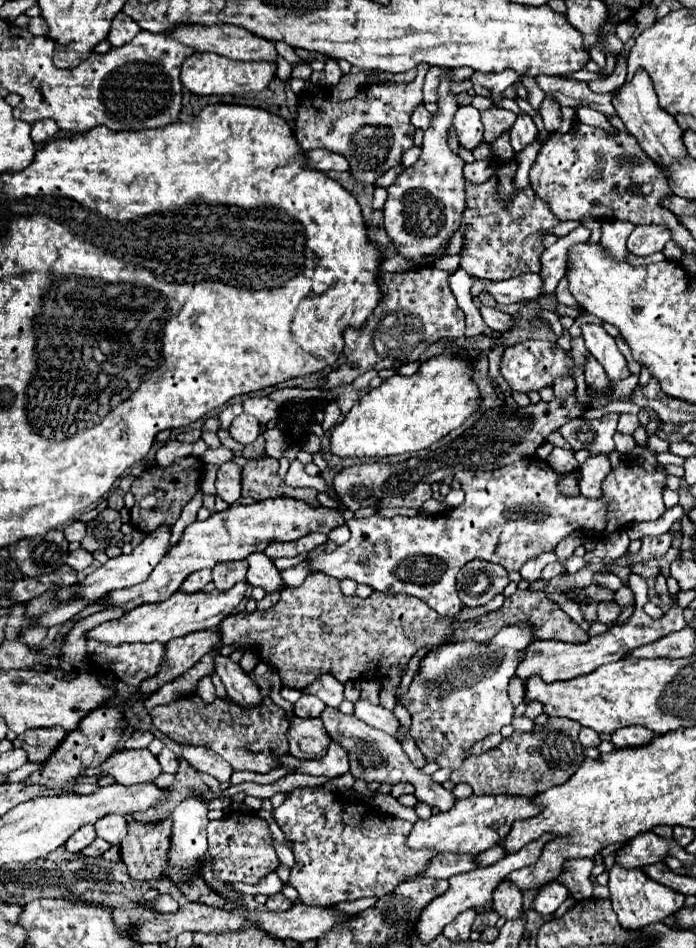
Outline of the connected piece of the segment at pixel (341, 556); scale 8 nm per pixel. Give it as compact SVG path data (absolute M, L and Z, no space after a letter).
M534 457L534 459L520 459L520 461L516 461L516 463L510 463L510 465L506 465L506 467L500 467L500 469L496 469L496 471L458 471L454 477L460 481L460 487L462 487L462 491L466 493L466 499L464 499L462 505L458 505L458 507L454 507L454 509L450 509L450 511L432 515L432 517L416 515L416 517L392 517L392 519L386 519L386 517L380 517L380 515L372 515L372 517L368 517L368 519L350 519L346 525L348 525L352 537L350 537L344 545L338 545L336 551L332 551L332 553L320 551L318 555L310 555L310 557L306 559L310 573L324 573L324 575L330 575L330 577L334 577L334 579L338 579L338 581L342 581L342 579L352 579L352 581L356 581L356 583L364 583L364 585L372 587L374 591L382 591L382 593L388 593L388 595L398 595L398 593L416 595L418 599L422 599L424 603L428 603L428 607L432 607L436 613L440 613L440 615L444 615L444 617L454 617L454 615L462 609L462 603L460 603L460 599L456 597L456 573L458 573L468 561L486 559L486 561L492 561L492 563L502 565L506 571L520 571L522 565L524 565L526 561L536 559L540 553L554 551L556 545L558 545L566 535L570 535L570 533L576 533L576 531L578 531L578 533L582 533L584 537L590 537L590 539L606 539L606 537L612 535L614 531L618 531L618 529L622 529L622 527L626 527L626 525L630 525L630 523L634 523L634 521L656 521L656 519L666 511L664 501L662 501L662 491L664 491L664 487L666 487L666 469L664 469L664 465L658 463L658 465L654 467L654 471L646 471L646 469L642 467L642 463L640 463L638 459L634 459L634 457L624 457L616 467L612 467L612 471L610 471L610 473L606 475L606 479L602 481L602 495L600 495L598 499L586 499L582 493L580 493L580 495L574 495L574 497L564 495L564 493L558 489L558 481L562 479L562 475L556 473L544 459L536 459L536 457Z

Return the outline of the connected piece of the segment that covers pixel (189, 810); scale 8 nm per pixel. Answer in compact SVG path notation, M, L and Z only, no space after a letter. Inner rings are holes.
M184 799L172 813L172 849L170 849L170 879L186 881L186 875L196 871L198 859L208 851L206 825L208 807L198 799Z

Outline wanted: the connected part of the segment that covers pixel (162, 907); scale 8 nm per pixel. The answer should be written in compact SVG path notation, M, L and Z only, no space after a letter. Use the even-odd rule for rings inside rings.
M162 895L158 899L158 905L156 905L156 911L160 913L175 913L178 910L178 903L174 899L170 899L168 895Z

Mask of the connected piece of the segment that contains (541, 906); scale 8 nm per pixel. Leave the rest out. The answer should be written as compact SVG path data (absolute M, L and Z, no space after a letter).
M552 881L546 887L542 887L538 897L534 899L534 911L542 913L542 915L552 915L566 897L568 897L568 889L560 883Z

